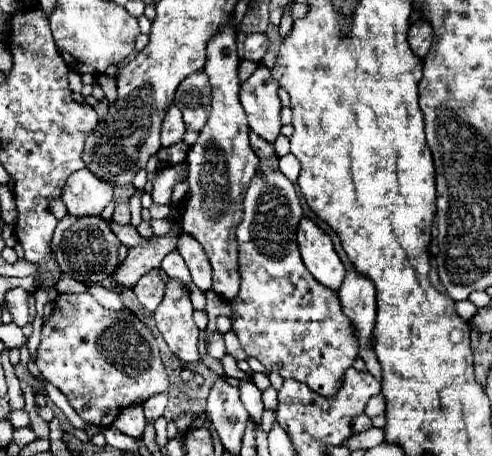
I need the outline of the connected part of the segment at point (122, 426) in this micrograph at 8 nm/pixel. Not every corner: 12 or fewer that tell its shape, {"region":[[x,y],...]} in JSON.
{"region":[[134,404],[116,416],[114,428],[126,436],[142,436],[144,410]]}

